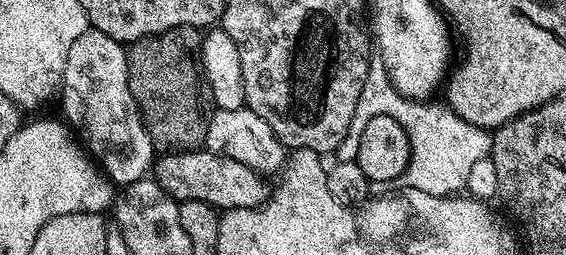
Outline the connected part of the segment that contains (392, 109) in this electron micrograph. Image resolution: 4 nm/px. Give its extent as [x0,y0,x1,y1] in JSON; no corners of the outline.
[333,55,491,196]

